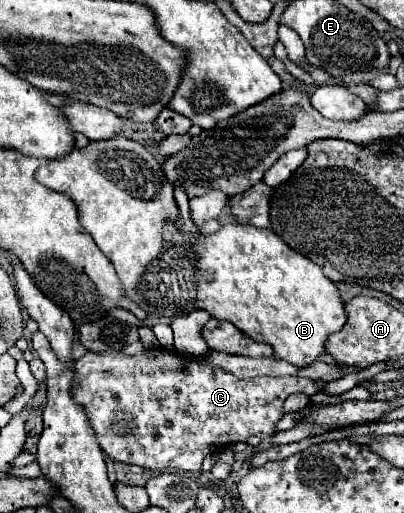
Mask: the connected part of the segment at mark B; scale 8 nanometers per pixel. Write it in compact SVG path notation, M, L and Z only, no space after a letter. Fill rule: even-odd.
M113 136L113 138L107 138L107 140L93 140L89 142L89 146L81 148L81 150L73 150L69 154L65 154L63 158L55 158L51 160L47 166L41 166L37 172L35 172L35 180L41 182L43 186L55 190L55 192L63 192L67 194L67 198L71 198L77 206L77 212L79 212L79 222L81 226L93 236L95 244L101 248L101 252L111 260L111 264L115 266L117 270L117 276L121 280L121 286L123 286L123 292L129 300L133 300L137 306L141 306L149 316L165 316L165 318L177 318L177 316L183 316L191 310L197 310L197 308L203 308L207 310L213 318L219 318L219 320L229 320L233 322L243 334L247 334L249 338L257 340L257 342L265 342L265 344L271 344L275 354L273 358L277 360L285 360L293 366L299 366L299 368L305 368L309 366L311 362L315 362L321 354L325 354L325 342L329 338L329 334L341 330L347 322L347 314L345 314L345 304L341 302L341 294L337 290L337 286L323 276L321 268L317 264L313 264L311 260L307 260L305 256L301 256L299 252L291 250L277 234L273 234L269 228L265 230L259 230L259 228L253 228L249 224L227 224L223 226L217 234L211 234L211 236L201 236L199 240L193 238L193 236L187 236L183 234L179 228L177 228L177 204L175 204L175 198L173 198L173 188L171 184L165 180L165 174L161 170L161 164L151 156L151 152L139 144L139 142L133 142L133 140L127 140L123 136Z

